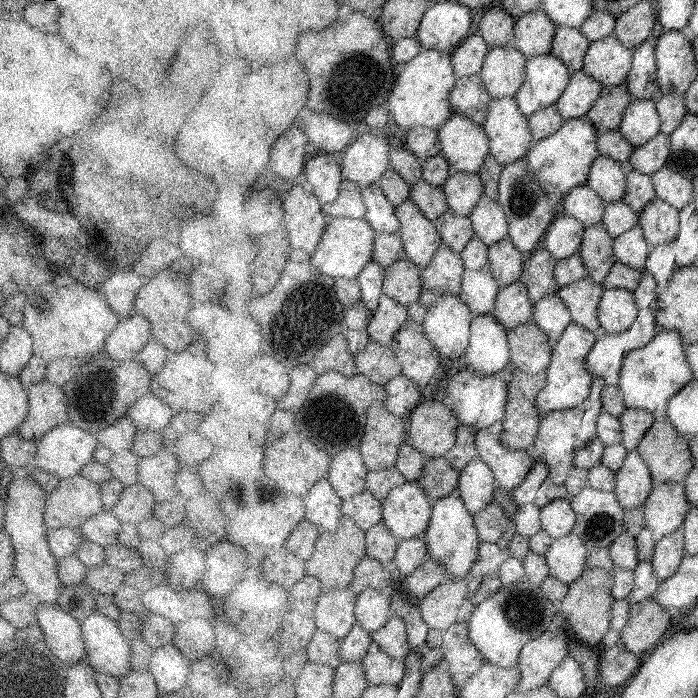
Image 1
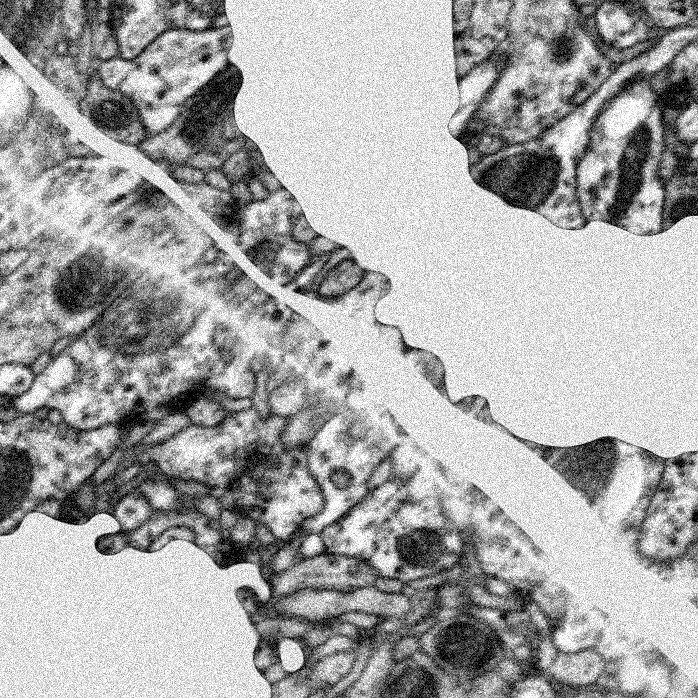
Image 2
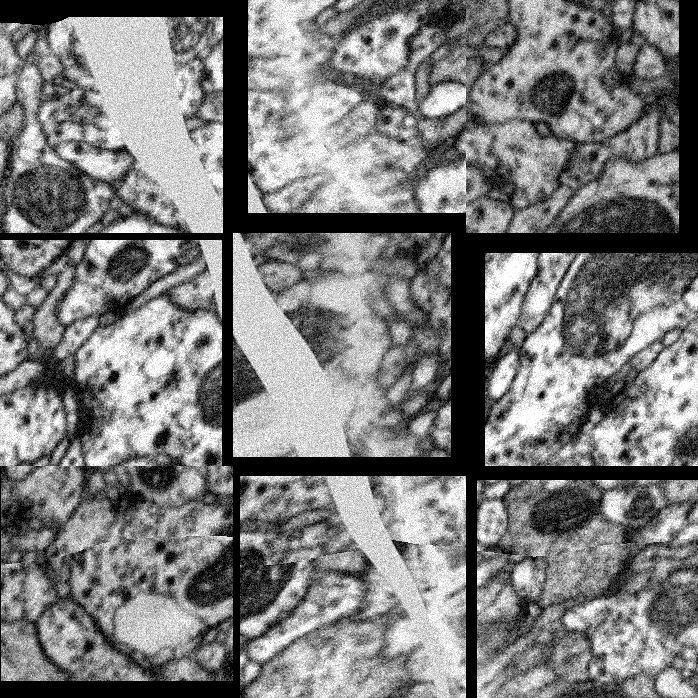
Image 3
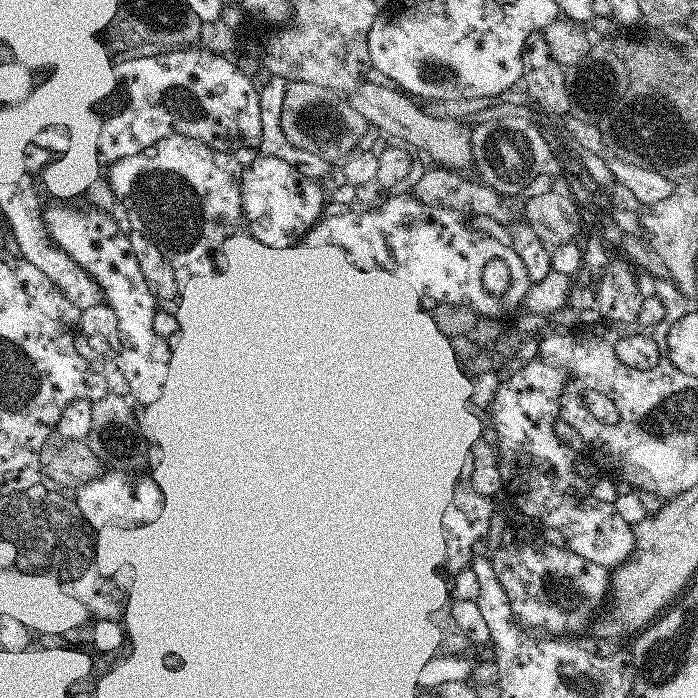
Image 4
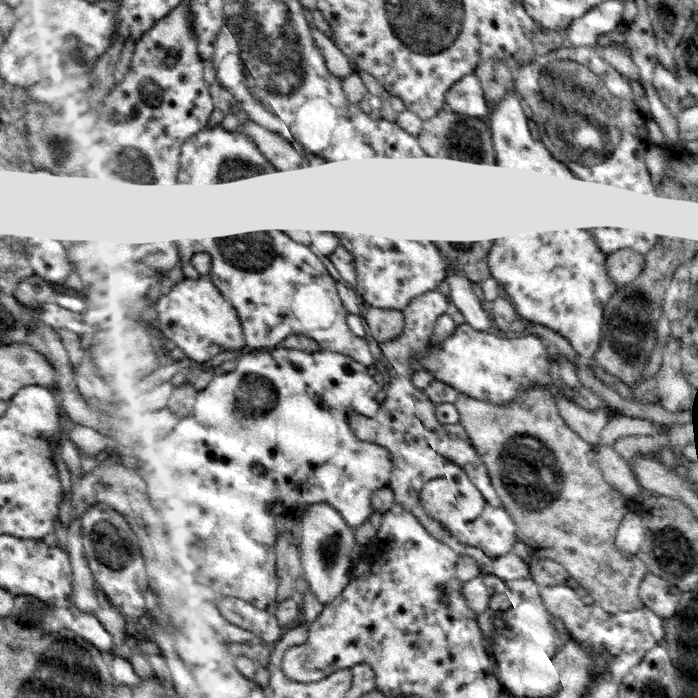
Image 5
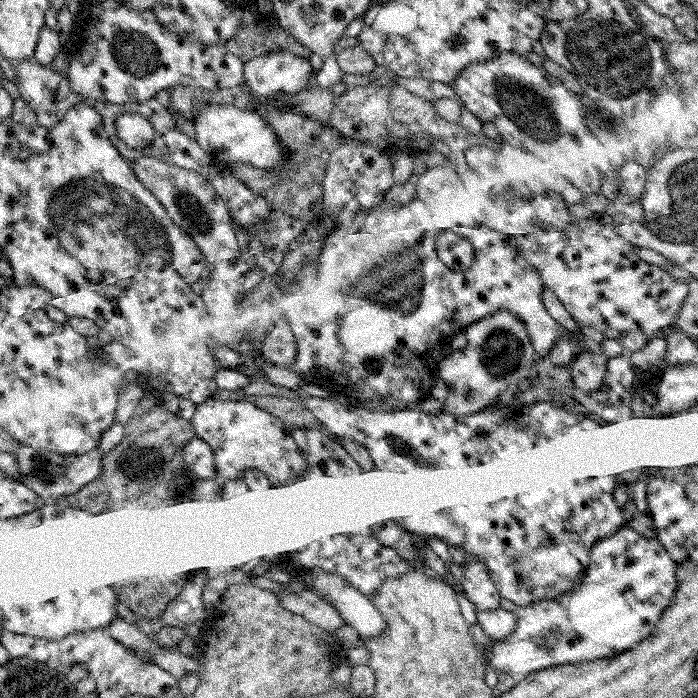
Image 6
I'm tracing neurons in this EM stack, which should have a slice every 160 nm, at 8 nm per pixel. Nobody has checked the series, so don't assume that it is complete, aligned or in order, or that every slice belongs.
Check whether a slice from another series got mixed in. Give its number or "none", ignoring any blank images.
1

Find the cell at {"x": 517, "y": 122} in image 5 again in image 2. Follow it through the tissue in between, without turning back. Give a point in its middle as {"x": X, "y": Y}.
{"x": 173, "y": 65}

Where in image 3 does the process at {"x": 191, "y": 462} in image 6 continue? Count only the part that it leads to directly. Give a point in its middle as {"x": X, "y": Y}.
{"x": 493, "y": 520}

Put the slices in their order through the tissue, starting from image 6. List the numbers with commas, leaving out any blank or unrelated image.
6, 3, 5, 4, 2

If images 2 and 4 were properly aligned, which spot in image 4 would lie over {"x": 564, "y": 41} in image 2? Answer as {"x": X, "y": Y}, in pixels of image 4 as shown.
{"x": 18, "y": 202}

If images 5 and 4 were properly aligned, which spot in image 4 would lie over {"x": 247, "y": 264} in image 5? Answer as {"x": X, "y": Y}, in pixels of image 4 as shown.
{"x": 201, "y": 222}

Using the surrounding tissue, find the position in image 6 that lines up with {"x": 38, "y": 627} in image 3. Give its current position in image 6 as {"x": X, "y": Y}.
{"x": 669, "y": 561}

